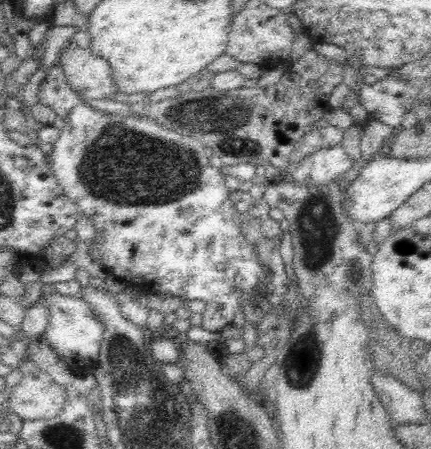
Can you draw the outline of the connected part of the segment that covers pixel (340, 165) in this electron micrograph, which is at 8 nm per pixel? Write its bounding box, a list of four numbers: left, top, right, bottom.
[291,144,354,186]

